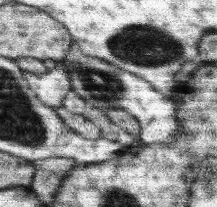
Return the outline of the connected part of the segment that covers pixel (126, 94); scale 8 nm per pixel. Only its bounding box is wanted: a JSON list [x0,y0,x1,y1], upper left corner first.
[58,43,181,145]

